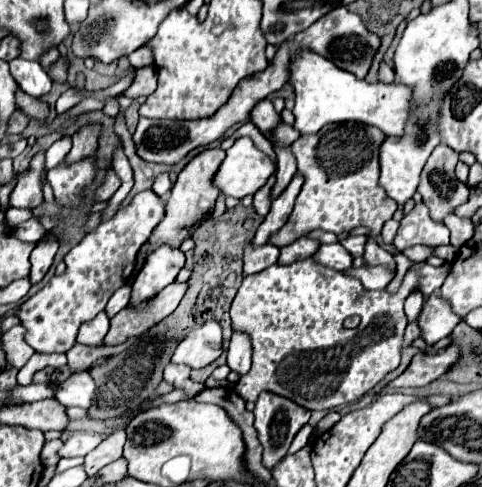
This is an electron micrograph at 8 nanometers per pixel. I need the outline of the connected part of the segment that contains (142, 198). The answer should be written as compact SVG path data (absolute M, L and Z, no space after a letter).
M154 190L136 194L126 208L120 208L110 220L102 222L94 232L88 232L84 240L66 254L64 262L68 268L62 276L50 278L42 290L22 304L18 318L28 330L26 342L36 352L68 352L76 344L80 324L102 312L108 304L108 298L130 280L136 254L150 238L160 218L164 218L164 206L164 198L160 198Z

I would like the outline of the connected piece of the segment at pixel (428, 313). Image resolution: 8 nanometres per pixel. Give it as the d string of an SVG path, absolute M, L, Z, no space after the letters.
M434 292L424 302L418 322L422 328L422 338L426 340L428 346L434 346L436 342L446 338L454 330L454 326L456 326L456 322L460 322L460 318L456 318L448 310L448 306L444 306L444 300Z

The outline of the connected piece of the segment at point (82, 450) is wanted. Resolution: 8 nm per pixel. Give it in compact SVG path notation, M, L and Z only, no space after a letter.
M78 432L78 434L72 434L70 438L64 440L64 446L62 446L62 450L60 450L58 454L60 454L60 456L86 456L86 454L88 454L90 450L94 450L100 442L102 442L102 436Z

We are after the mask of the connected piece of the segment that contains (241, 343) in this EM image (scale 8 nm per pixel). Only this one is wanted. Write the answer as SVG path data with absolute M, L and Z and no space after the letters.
M234 330L228 346L228 366L240 374L246 374L250 370L250 358L252 358L250 336L244 330Z

